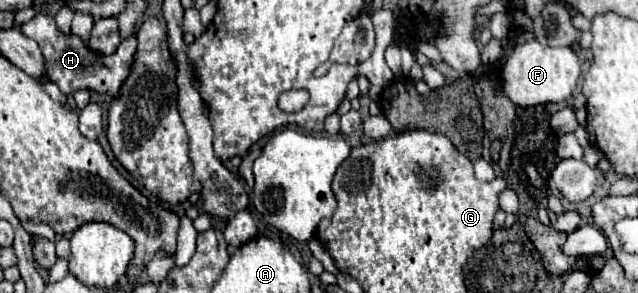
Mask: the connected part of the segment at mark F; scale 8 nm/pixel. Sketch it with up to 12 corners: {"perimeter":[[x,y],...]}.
{"perimeter":[[518,44],[502,68],[516,106],[566,102],[580,78],[572,48]]}

